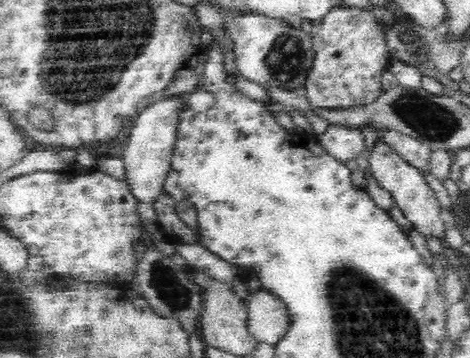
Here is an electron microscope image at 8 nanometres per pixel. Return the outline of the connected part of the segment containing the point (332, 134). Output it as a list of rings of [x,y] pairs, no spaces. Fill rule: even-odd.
[[[330,125],[326,134],[316,138],[330,156],[350,166],[365,150],[364,134],[354,127]]]

